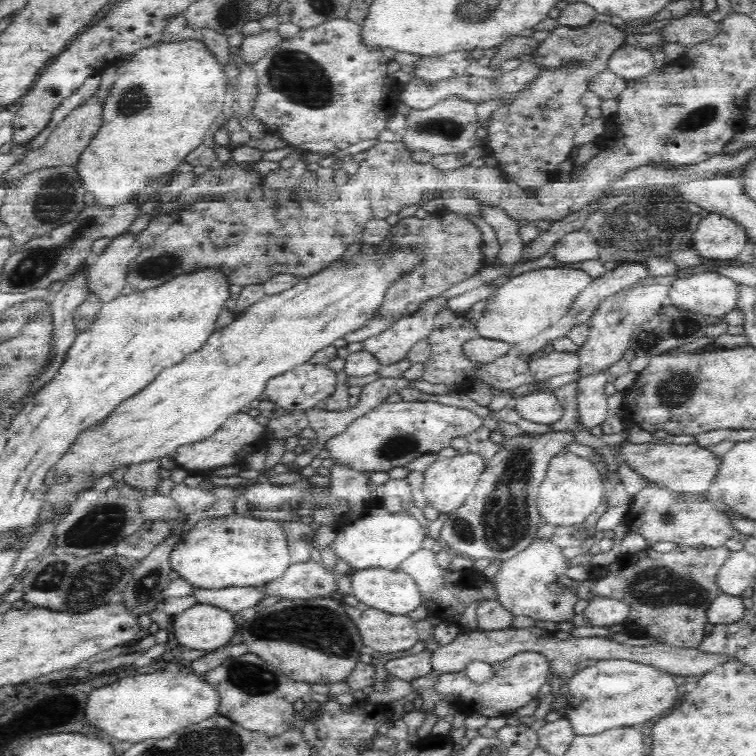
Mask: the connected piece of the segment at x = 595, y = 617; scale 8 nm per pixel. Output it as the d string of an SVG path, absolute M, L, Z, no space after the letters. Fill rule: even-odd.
M602 597L592 599L589 603L583 614L586 626L590 628L623 624L629 614L629 607L618 600Z

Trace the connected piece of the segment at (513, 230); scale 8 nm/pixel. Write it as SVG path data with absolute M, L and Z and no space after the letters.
M484 207L484 221L495 230L501 248L493 266L500 269L513 268L521 262L524 241L518 234L518 222L506 217L504 213L496 208Z

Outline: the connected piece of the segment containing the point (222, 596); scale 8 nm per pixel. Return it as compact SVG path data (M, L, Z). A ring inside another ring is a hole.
M259 587L194 588L190 597L194 598L196 605L207 604L234 615L256 606L263 598Z

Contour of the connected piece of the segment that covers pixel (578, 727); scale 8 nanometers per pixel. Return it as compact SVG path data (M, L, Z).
M624 659L595 660L572 676L568 683L569 701L564 712L574 734L598 734L616 726L646 722L676 702L676 682L670 674Z

